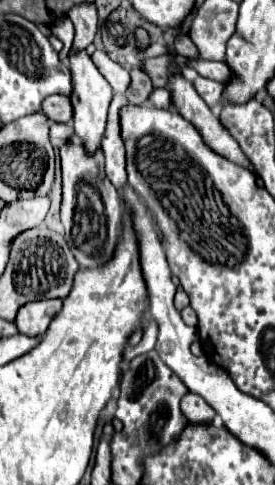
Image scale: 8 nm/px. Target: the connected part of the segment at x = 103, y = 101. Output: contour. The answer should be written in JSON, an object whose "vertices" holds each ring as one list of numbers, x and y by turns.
{"vertices":[[73,50,69,52,69,68,73,76,73,90,71,90,71,102,73,102,73,120,75,120,75,134,85,144,87,152,95,152,101,146,101,136,105,132,107,122,107,108,111,102,111,86,103,78,103,74,97,70,95,62,87,54,87,50]]}

